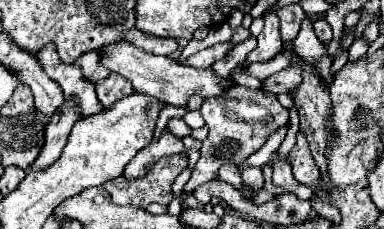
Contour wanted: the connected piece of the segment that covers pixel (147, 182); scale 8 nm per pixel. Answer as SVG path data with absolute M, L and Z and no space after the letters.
M181 154L163 156L163 160L159 160L147 172L147 176L139 180L127 180L119 176L119 180L103 184L103 188L111 194L113 202L119 206L131 204L137 208L145 208L151 202L169 206L169 202L173 200L173 182L187 166L189 166L187 156Z

